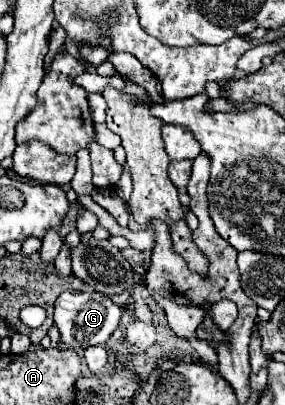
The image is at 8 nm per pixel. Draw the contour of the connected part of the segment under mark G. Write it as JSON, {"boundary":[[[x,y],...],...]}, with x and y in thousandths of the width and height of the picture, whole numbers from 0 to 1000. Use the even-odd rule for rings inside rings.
{"boundary":[[[225,719],[189,748],[189,802],[211,817],[211,842],[246,862],[302,862],[316,852],[358,852],[400,822],[421,793],[421,758],[386,733],[351,723]]]}

